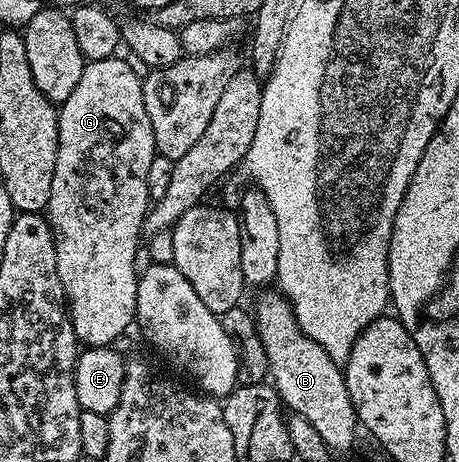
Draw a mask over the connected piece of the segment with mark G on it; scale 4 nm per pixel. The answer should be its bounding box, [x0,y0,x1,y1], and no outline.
[46,70,158,348]

